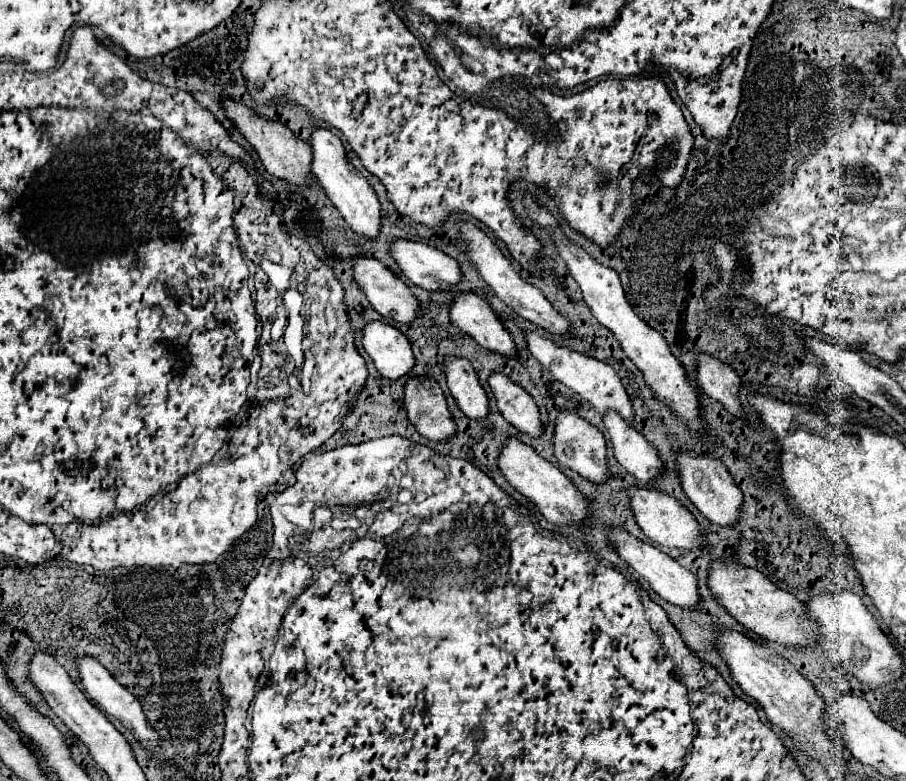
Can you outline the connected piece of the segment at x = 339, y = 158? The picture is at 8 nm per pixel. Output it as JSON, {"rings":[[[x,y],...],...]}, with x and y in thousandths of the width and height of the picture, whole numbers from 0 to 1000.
{"rings":[[[358,164],[344,166],[342,187],[347,192],[344,220],[347,220],[349,230],[353,233],[353,238],[360,243],[366,261],[373,266],[373,271],[382,282],[382,287],[386,287],[386,292],[400,305],[408,305],[408,307],[417,305],[417,297],[419,297],[419,259],[417,259],[411,238],[406,236],[406,230],[384,207],[375,177],[369,174],[364,166],[358,166]]]}

